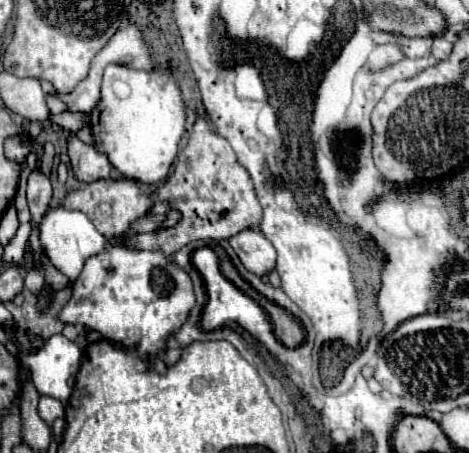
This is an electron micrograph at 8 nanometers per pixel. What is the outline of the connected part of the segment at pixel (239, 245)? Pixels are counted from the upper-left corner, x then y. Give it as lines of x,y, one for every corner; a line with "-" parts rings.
242,231
234,235
230,243
238,259
250,273
264,277
276,269
276,249
260,231

